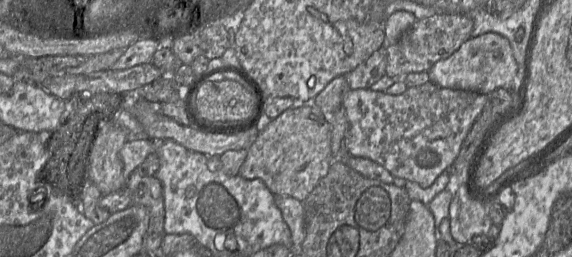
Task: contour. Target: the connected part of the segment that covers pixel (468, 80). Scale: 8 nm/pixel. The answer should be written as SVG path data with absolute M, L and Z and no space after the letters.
M495 32L471 37L446 59L439 60L429 70L432 83L451 89L461 89L489 94L516 79L519 66L513 55L509 40Z

